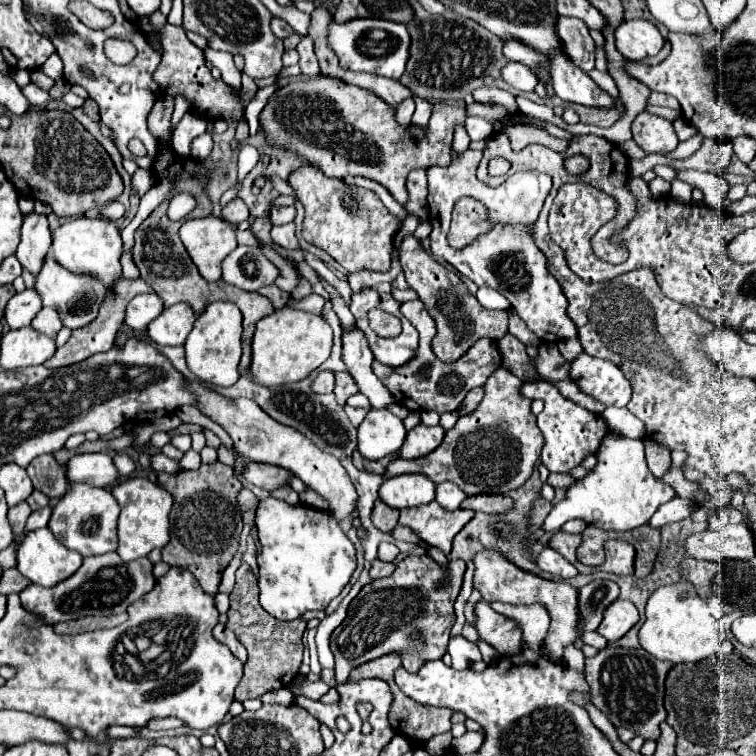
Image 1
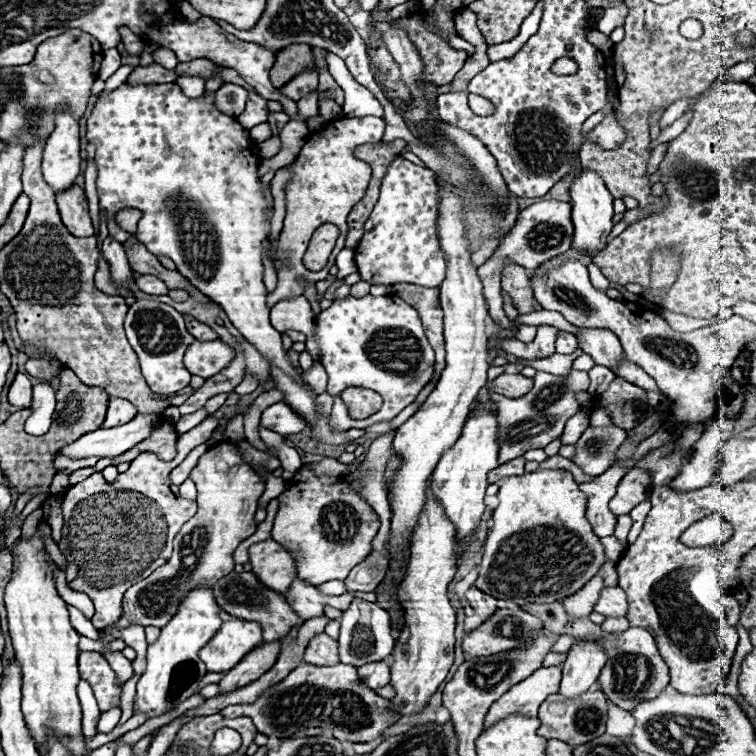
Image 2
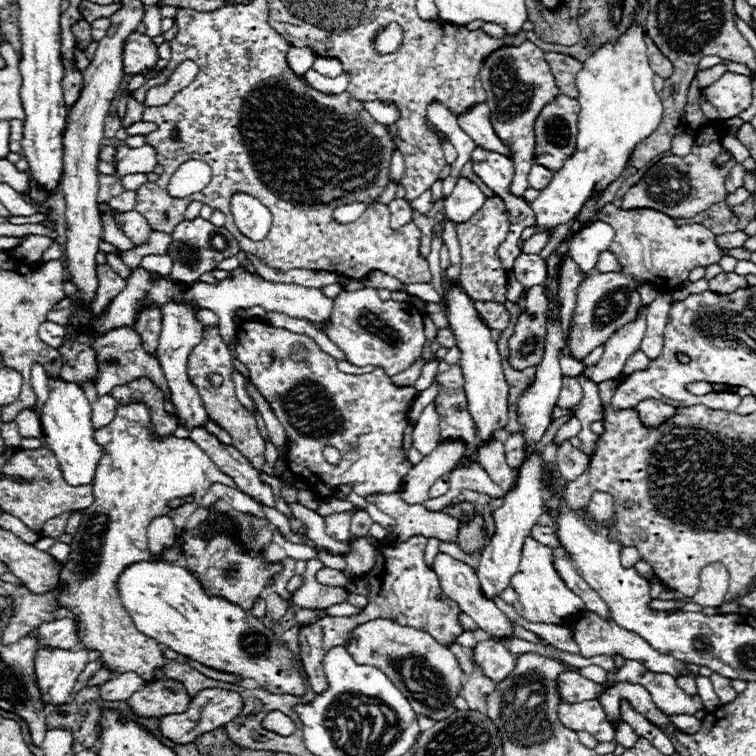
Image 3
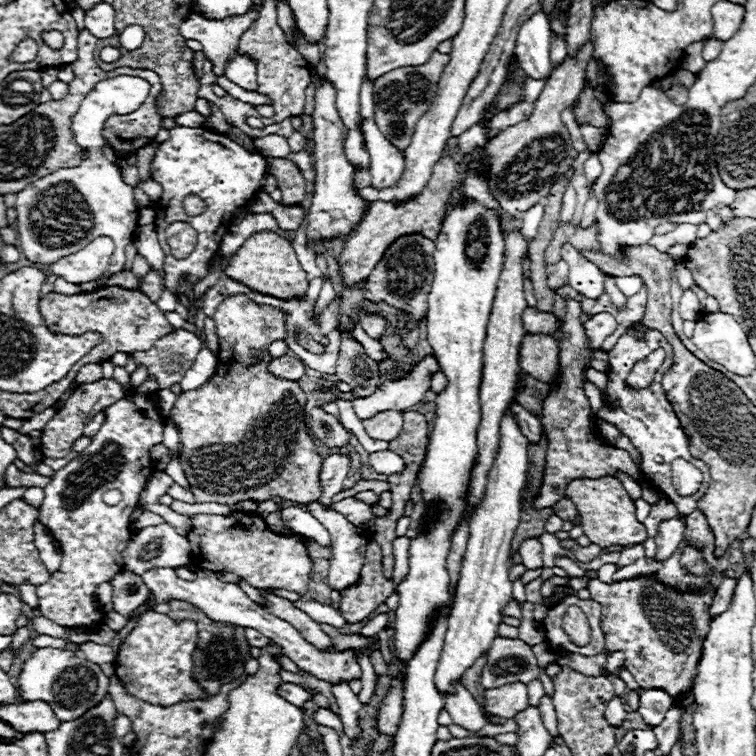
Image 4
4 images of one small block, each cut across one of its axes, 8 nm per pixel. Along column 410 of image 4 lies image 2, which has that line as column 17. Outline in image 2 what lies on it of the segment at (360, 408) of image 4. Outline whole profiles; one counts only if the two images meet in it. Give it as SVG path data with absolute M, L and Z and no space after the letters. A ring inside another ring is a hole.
M18 372L12 386L10 386L10 404L28 408L30 402L32 402L32 386L30 386L28 374Z

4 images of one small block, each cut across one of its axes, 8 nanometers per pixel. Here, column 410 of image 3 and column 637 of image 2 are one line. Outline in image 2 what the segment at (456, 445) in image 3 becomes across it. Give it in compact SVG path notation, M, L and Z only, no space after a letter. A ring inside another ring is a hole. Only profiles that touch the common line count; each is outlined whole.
M638 468L628 470L628 474L618 484L616 496L610 500L610 510L616 516L620 516L620 514L630 512L636 504L648 500L650 482L652 482L652 478L646 470L638 470Z

